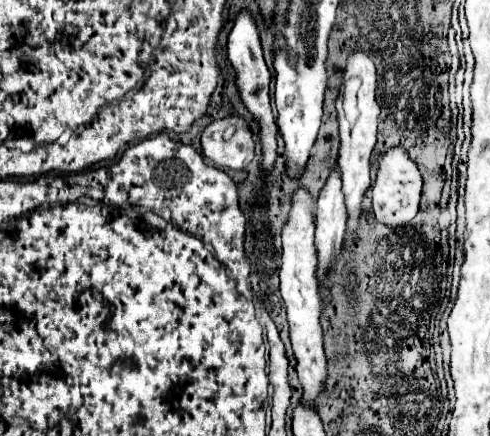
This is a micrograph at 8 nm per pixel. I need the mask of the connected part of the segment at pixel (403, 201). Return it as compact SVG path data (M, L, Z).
M402 145L386 149L378 163L378 175L372 187L372 203L374 203L374 217L386 225L406 225L410 223L420 205L420 191L422 191L422 177L416 163L408 157Z

